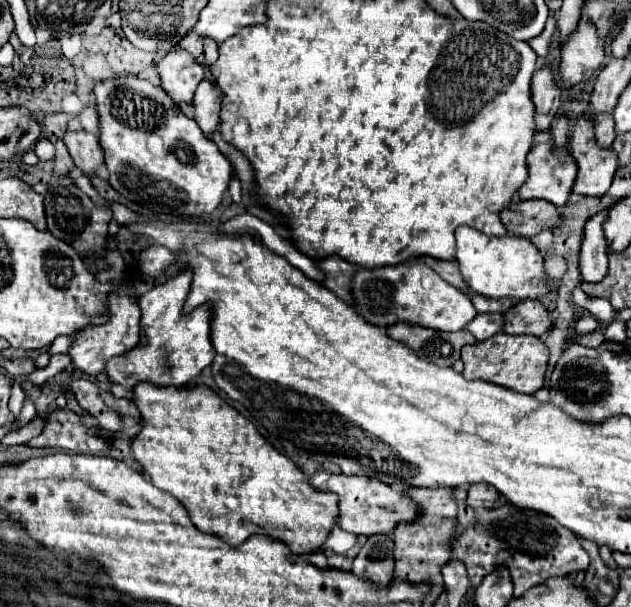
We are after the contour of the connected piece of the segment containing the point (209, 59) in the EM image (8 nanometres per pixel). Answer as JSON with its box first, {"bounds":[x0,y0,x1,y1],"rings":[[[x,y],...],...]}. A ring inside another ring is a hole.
{"bounds":[205,39,219,65],"rings":[[[205,39],[205,63],[213,65],[219,59],[219,43],[213,39]]]}

